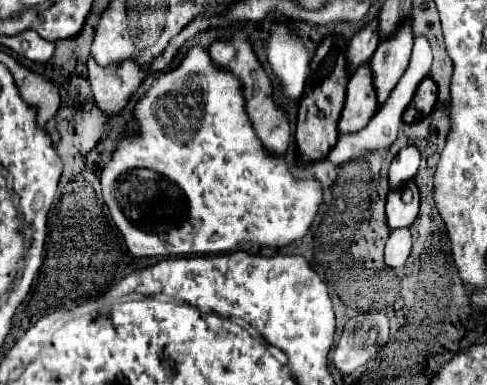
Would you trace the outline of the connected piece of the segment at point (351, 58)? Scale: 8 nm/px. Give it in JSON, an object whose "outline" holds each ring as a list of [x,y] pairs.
{"outline":[[[374,19],[354,35],[348,47],[348,71],[354,73],[360,65],[368,63],[376,47],[378,47],[378,31],[376,31],[376,19]]]}

